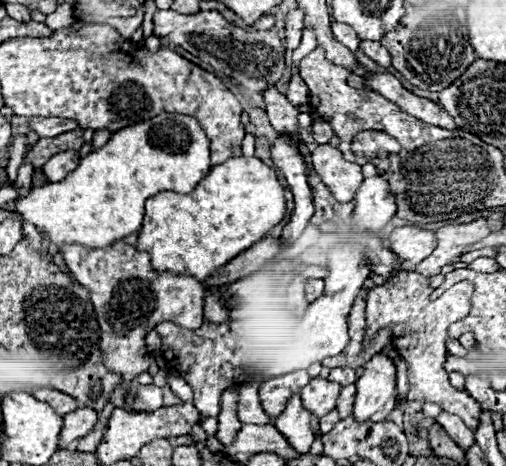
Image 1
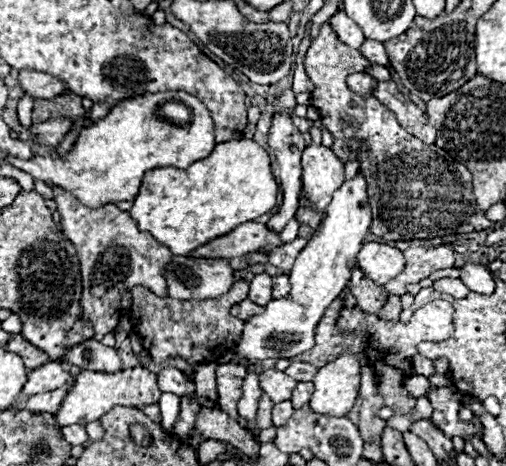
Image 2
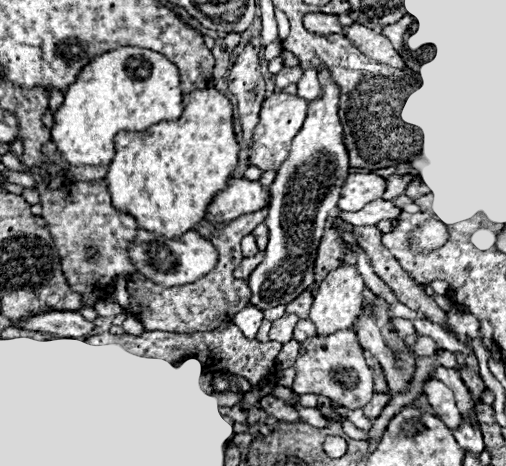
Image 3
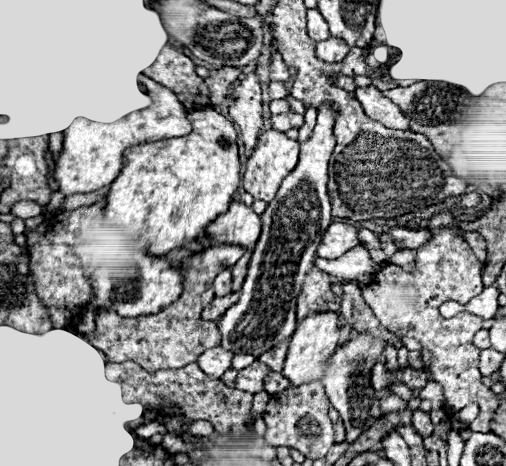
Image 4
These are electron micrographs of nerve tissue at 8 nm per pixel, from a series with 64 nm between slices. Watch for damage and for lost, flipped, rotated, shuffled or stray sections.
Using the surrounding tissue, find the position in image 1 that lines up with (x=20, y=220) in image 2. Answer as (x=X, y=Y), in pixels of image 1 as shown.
(x=22, y=267)

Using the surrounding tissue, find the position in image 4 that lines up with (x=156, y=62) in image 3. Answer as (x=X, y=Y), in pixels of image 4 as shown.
(x=151, y=87)

